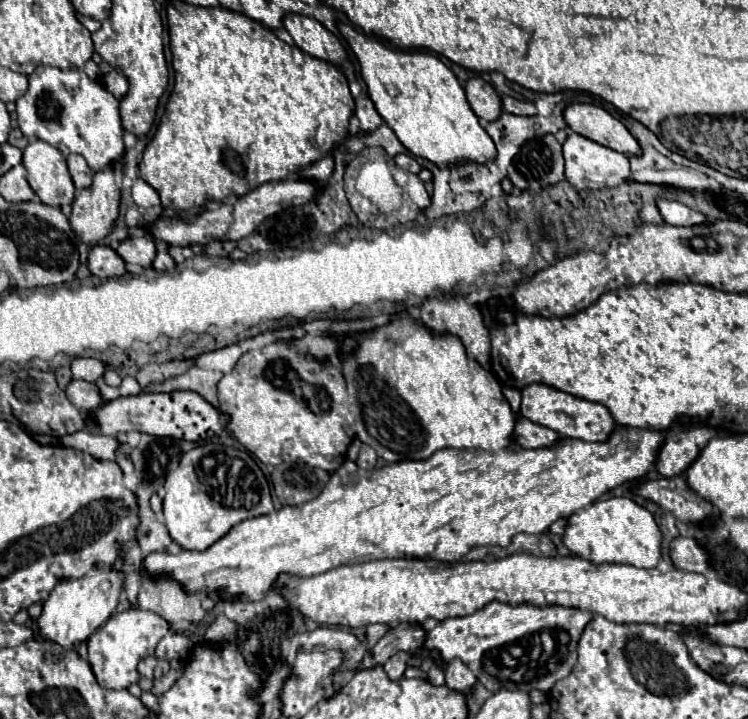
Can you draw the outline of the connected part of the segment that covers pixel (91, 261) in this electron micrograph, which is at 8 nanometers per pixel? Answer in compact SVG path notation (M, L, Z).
M92 245L86 257L86 265L92 275L108 279L124 275L124 261L106 245Z

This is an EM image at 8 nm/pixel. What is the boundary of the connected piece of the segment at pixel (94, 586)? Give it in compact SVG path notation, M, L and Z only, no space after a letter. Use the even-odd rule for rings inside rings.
M100 569L98 575L84 575L80 579L60 581L46 599L42 615L38 619L42 637L52 643L58 643L64 649L86 641L100 625L108 621L110 613L116 611L122 589L124 577L112 569Z

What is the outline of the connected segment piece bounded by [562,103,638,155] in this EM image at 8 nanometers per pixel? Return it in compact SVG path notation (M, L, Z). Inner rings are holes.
M570 103L564 107L562 117L570 129L594 143L610 147L624 155L636 155L638 143L628 129L614 119L606 109L592 103Z

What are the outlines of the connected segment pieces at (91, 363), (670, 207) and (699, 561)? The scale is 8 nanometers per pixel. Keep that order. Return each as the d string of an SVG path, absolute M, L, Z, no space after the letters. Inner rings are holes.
M78 357L72 361L72 377L94 383L104 375L104 365L92 357Z
M662 199L662 201L658 201L658 209L660 209L660 215L662 215L664 223L668 223L668 225L692 227L692 225L708 223L702 213L686 207L680 201L666 201L666 199Z
M676 537L670 541L670 561L676 569L706 573L710 569L708 555L694 537Z

